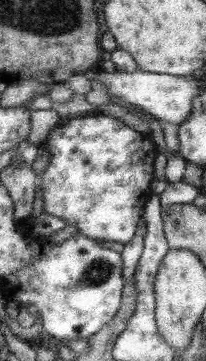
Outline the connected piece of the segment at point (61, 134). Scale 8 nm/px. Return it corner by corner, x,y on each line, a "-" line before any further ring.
101,113
87,114
68,122
58,123
49,131
47,137
39,145
48,153
48,166
38,176
37,193
41,193
42,211
63,219
66,225
75,227
76,233
87,239
116,241
127,243
135,235
135,225
141,217
143,205
154,191
149,191
149,183
153,173
155,145
149,137
143,137
132,127

